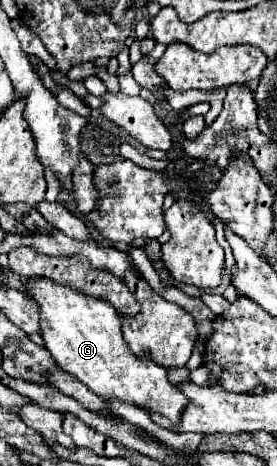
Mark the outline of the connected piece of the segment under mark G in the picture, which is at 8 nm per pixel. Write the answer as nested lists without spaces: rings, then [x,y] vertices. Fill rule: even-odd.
[[[28,279],[24,291],[32,299],[38,299],[38,305],[42,307],[42,337],[62,371],[74,375],[104,403],[124,401],[168,417],[172,425],[180,423],[188,405],[186,395],[168,381],[164,367],[158,367],[148,359],[134,359],[124,343],[120,317],[110,303],[86,297],[70,287],[50,283],[48,279]]]

